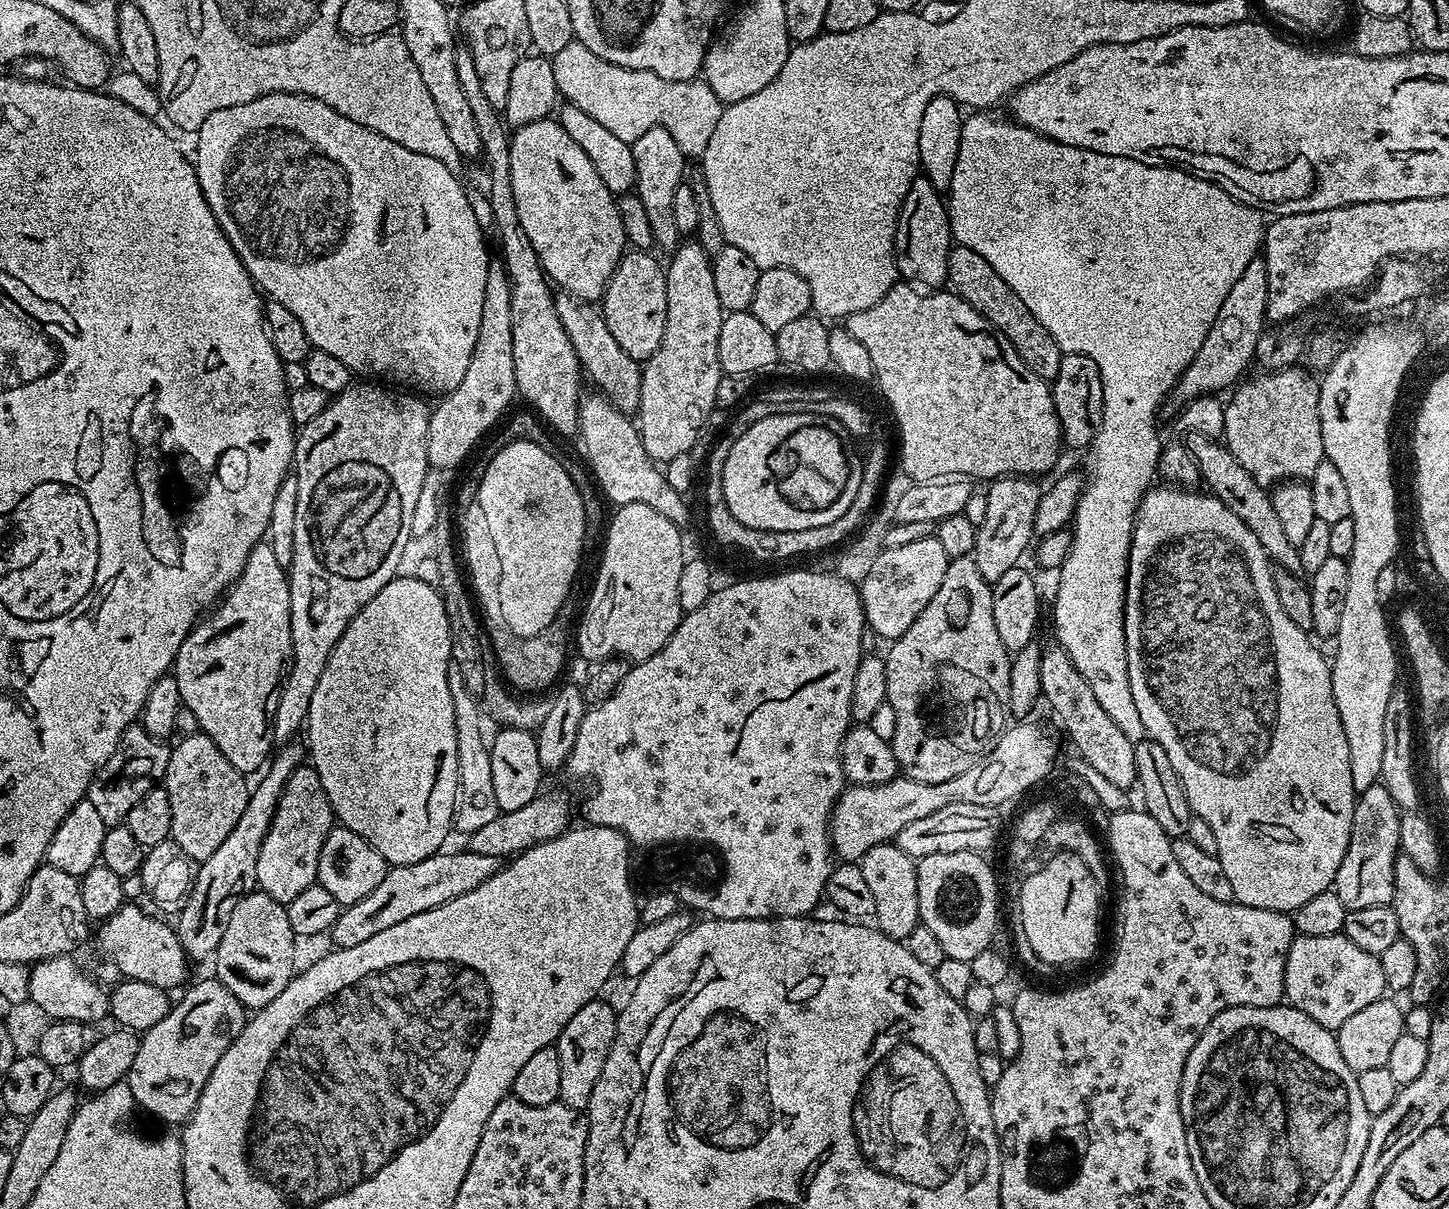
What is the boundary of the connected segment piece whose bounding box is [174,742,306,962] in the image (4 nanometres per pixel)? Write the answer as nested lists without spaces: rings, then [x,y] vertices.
[[[285,743],[281,747],[284,749],[281,752],[279,749],[271,757],[266,771],[259,777],[261,780],[249,791],[246,810],[242,810],[238,826],[230,830],[230,838],[226,838],[226,842],[222,842],[222,846],[218,846],[218,850],[214,850],[210,858],[199,861],[194,878],[194,890],[190,890],[190,898],[186,898],[174,920],[176,936],[180,939],[180,945],[184,947],[184,953],[188,955],[189,961],[204,960],[207,956],[208,959],[215,957],[218,942],[222,942],[230,906],[257,887],[258,854],[270,830],[270,822],[274,818],[285,786],[306,760],[305,745],[296,743]]]

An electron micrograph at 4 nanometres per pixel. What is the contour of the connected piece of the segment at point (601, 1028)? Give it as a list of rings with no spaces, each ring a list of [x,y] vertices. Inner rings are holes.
[[[597,998],[588,1004],[581,1004],[578,1014],[574,1014],[570,1022],[566,1022],[554,1045],[558,1054],[558,1066],[562,1070],[558,1085],[559,1103],[571,1108],[587,1109],[590,1094],[594,1094],[594,1086],[598,1086],[602,1066],[606,1066],[606,1054],[610,1054],[616,1037],[617,1015],[615,1007],[612,1009],[604,998]]]

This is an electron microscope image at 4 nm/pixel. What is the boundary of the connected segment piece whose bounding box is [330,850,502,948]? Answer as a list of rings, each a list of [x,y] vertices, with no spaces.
[[[441,850],[422,862],[389,867],[382,882],[378,882],[366,898],[357,904],[347,905],[341,911],[330,933],[333,945],[336,948],[358,946],[358,942],[366,942],[374,938],[374,934],[382,934],[382,930],[390,930],[390,926],[398,926],[398,922],[414,918],[414,914],[426,914],[426,910],[434,910],[454,898],[462,898],[462,894],[470,894],[470,890],[478,890],[478,886],[482,886],[488,878],[494,878],[501,872],[501,857],[474,854],[467,850],[448,851]]]

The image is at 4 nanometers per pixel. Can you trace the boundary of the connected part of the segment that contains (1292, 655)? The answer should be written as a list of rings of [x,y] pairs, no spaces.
[[[1153,487],[1140,500],[1128,555],[1124,633],[1130,694],[1134,698],[1134,706],[1138,706],[1138,718],[1142,718],[1147,739],[1158,742],[1158,746],[1166,750],[1188,805],[1195,815],[1201,816],[1210,825],[1210,830],[1214,830],[1214,839],[1218,842],[1216,857],[1222,862],[1222,870],[1226,870],[1226,878],[1234,889],[1235,903],[1295,914],[1306,902],[1335,885],[1338,866],[1342,866],[1342,858],[1346,858],[1346,846],[1350,846],[1350,830],[1354,826],[1358,793],[1354,790],[1350,774],[1346,730],[1342,730],[1342,718],[1338,718],[1338,706],[1334,706],[1332,669],[1326,656],[1324,660],[1323,654],[1312,645],[1313,637],[1286,618],[1286,610],[1282,610],[1282,602],[1278,602],[1278,590],[1274,586],[1273,565],[1266,550],[1262,550],[1262,542],[1254,538],[1251,530],[1231,510],[1226,510],[1217,496],[1196,492],[1200,490],[1163,487]]]

